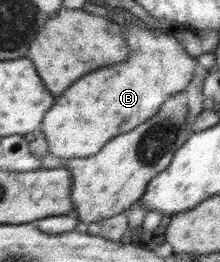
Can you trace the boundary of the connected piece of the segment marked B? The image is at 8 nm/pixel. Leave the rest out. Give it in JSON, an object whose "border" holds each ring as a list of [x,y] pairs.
{"border":[[[124,25],[129,53],[123,63],[114,63],[96,69],[72,83],[68,90],[55,97],[55,103],[44,114],[39,132],[48,142],[48,156],[60,160],[85,158],[100,152],[112,138],[130,132],[160,111],[162,104],[171,96],[183,93],[197,70],[196,58],[190,56],[172,33],[151,31],[139,25]]]}

